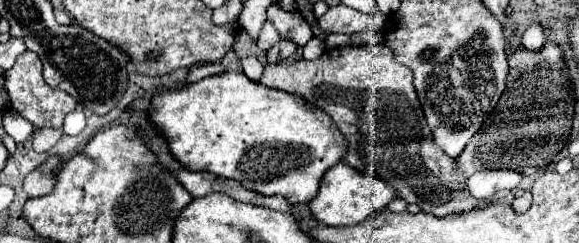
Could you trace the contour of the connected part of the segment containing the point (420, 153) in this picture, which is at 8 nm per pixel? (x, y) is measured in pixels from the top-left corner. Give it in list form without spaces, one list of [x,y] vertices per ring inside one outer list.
[[[383,43],[365,47],[345,45],[325,51],[315,61],[299,59],[299,61],[267,63],[263,77],[259,81],[267,87],[283,89],[287,93],[297,93],[315,107],[327,111],[327,115],[337,123],[339,131],[349,141],[349,151],[343,161],[353,165],[361,173],[367,173],[371,177],[383,177],[407,203],[417,203],[421,211],[431,213],[435,217],[447,217],[451,213],[465,213],[479,207],[481,209],[487,207],[471,193],[467,193],[467,177],[459,173],[457,163],[451,157],[447,157],[443,151],[437,149],[437,143],[433,141],[433,133],[425,121],[421,103],[415,93],[413,73],[409,67],[401,65],[395,59],[395,53],[387,49],[387,45]]]

